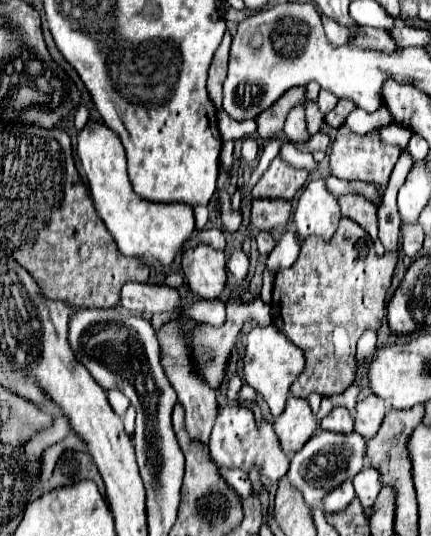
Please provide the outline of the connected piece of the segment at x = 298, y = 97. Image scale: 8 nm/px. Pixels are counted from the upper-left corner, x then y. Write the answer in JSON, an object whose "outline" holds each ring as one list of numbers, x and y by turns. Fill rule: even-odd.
{"outline":[[294,87,288,93,284,93,284,97,280,97,280,101,276,101,272,107,268,107,264,113,260,113,260,117,256,117,258,135,262,139,270,139,270,137,278,135,284,127,288,111,296,103,302,103,302,101,304,101,304,87]]}

